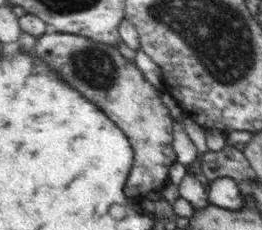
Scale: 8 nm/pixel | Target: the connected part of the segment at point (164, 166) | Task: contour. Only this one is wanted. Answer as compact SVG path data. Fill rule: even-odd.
M52 31L37 38L34 51L48 67L52 67L52 71L60 72L58 76L64 78L70 86L82 86L78 88L78 92L90 99L90 102L93 102L100 110L104 110L104 114L108 114L110 120L114 120L126 134L134 151L134 160L125 184L125 195L134 202L142 199L149 192L162 189L168 182L168 168L177 162L173 150L174 120L170 115L170 109L162 102L161 93L150 82L147 82L135 62L128 61L116 47L108 44L95 43L94 40L83 38L78 34Z

